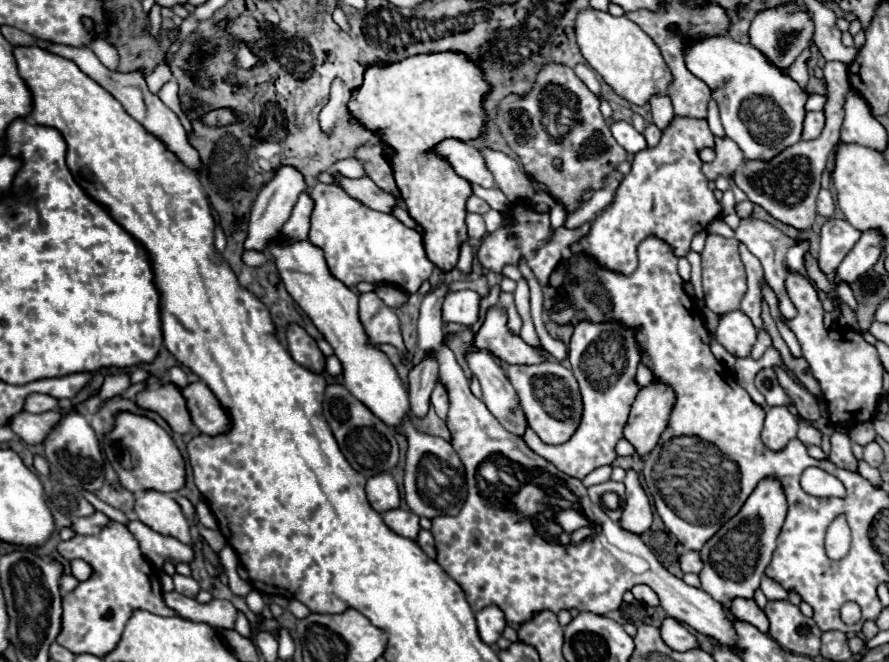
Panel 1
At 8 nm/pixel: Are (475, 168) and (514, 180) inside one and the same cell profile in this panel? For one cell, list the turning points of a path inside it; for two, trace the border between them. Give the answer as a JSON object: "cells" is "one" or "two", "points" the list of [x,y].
{"cells":"two","points":[[480,152],[480,154],[484,157],[486,168],[488,168],[488,170],[492,173],[492,176],[494,177],[495,187]]}

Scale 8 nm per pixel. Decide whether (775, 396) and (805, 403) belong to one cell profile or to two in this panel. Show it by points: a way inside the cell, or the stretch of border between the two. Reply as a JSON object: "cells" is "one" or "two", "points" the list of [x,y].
{"cells":"two","points":[[773,368],[775,370],[780,386],[787,392],[787,395],[791,397],[791,403]]}

